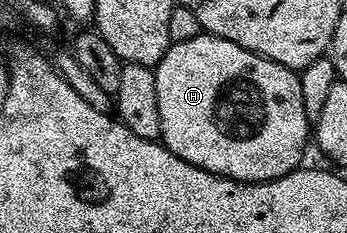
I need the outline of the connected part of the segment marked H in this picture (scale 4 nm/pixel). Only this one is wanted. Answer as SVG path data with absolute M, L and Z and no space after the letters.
M200 32L194 39L186 39L186 43L171 44L162 55L162 59L154 66L156 86L158 87L158 115L162 118L160 141L178 159L190 163L194 167L202 167L220 177L229 177L235 181L251 183L254 181L273 181L282 175L292 173L301 168L304 148L310 145L310 119L306 115L306 107L302 107L302 83L297 70L288 69L282 63L274 63L254 51L246 51L246 47L238 47L238 43L230 43L230 39L216 37L213 33Z

